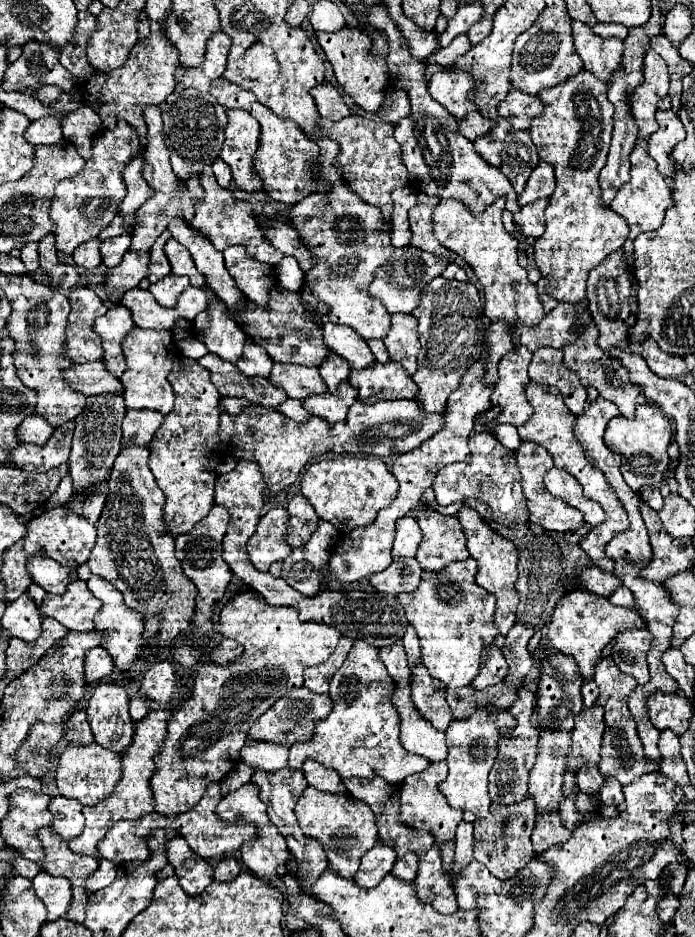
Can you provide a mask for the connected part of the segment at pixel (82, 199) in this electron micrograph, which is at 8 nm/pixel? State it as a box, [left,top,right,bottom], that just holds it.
[51,120,139,254]

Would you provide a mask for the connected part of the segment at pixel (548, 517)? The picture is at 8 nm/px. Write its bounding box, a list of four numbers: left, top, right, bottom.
[515,442,585,532]

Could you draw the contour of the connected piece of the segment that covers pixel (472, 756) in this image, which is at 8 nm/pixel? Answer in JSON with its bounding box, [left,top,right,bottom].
[439,708,515,818]

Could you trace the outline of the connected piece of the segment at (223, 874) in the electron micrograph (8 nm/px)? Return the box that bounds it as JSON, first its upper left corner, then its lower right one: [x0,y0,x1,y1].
[215,856,240,882]

